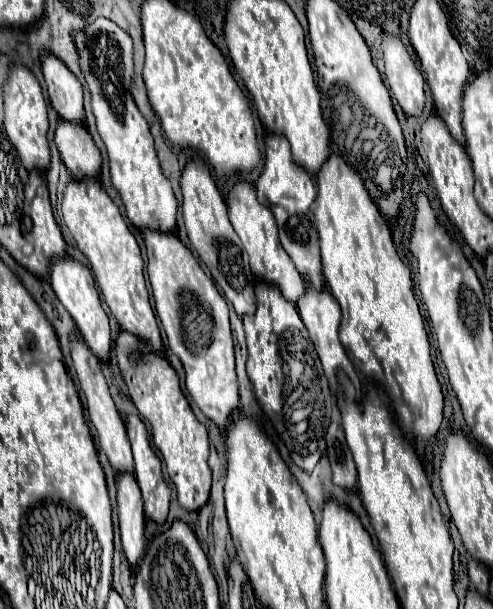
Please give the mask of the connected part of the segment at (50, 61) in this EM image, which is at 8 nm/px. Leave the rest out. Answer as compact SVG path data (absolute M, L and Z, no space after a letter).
M46 55L42 59L42 71L48 87L48 97L60 119L70 123L84 121L84 105L82 105L82 85L76 75L54 55Z

